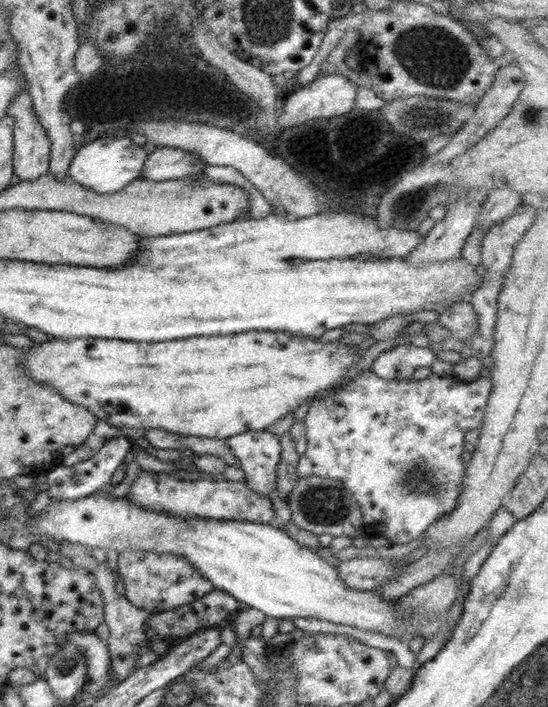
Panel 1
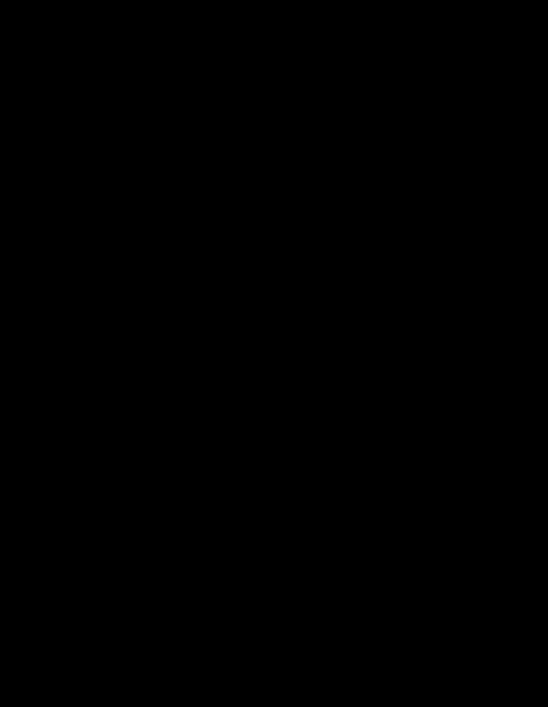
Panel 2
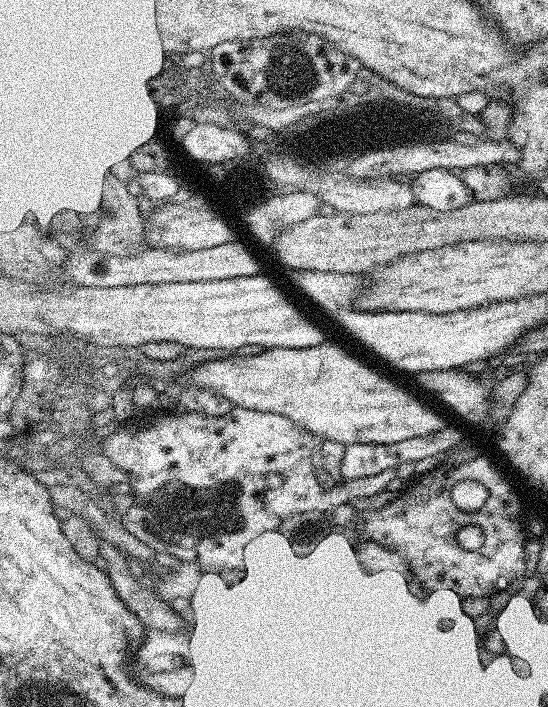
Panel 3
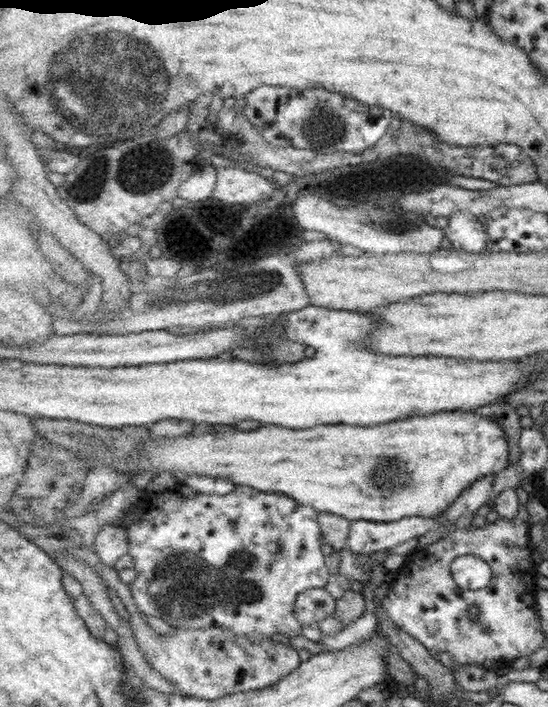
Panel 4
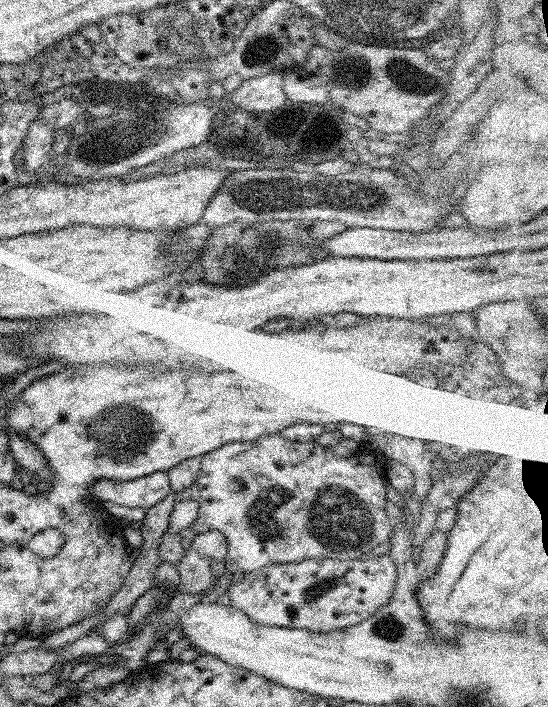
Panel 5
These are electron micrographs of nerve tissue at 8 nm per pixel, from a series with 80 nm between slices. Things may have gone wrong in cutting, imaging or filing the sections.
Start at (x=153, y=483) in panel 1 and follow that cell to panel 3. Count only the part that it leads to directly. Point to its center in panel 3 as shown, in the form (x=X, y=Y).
(x=421, y=522)

